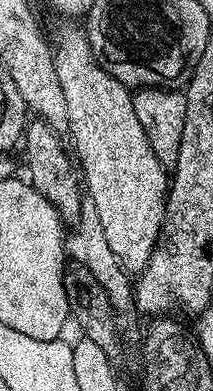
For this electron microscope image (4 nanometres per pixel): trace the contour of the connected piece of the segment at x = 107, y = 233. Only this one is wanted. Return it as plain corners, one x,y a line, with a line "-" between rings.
77,23
64,24
66,25
63,28
55,30
54,36
52,32
52,55
56,78
60,78
60,90
64,90
66,128
70,132
71,142
74,143
72,152
84,181
84,192
92,206
96,206
96,218
100,218
104,239
108,241
112,254
116,254
122,269
131,274
141,274
150,265
152,254
160,244
162,223
166,221
168,172
162,167
156,154
152,154
152,146
148,146
148,134
144,134
144,126
140,126
140,118
136,118
131,89
112,78
112,74
108,74
108,70
104,70
96,62
88,46
86,33
79,25
78,28
74,25

